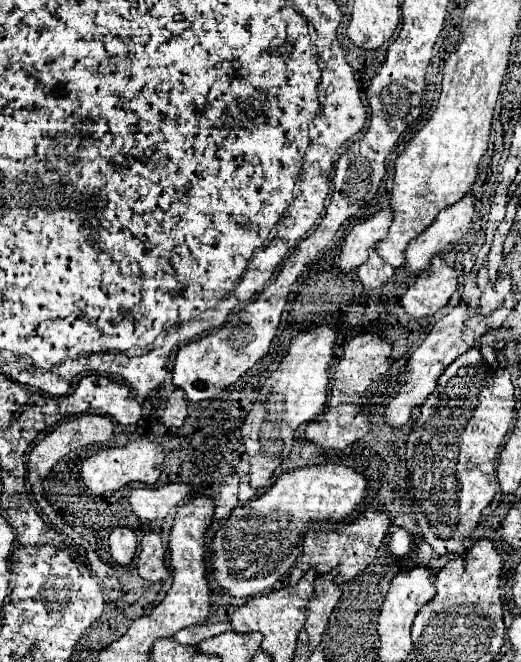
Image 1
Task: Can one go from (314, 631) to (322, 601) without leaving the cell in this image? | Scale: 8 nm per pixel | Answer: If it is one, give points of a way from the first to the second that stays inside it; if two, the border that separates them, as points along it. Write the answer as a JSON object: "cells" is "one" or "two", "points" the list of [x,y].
{"cells":"one","points":[[319,617]]}

